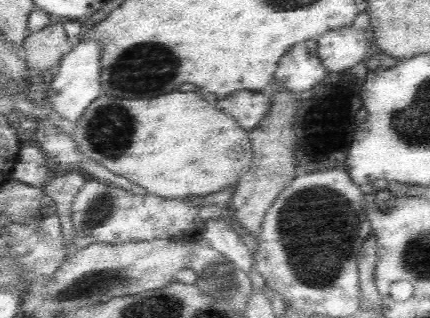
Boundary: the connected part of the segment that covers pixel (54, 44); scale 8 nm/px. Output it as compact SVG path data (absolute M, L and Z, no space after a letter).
M51 21L41 31L27 34L21 48L25 62L27 62L27 68L29 68L29 78L41 80L44 71L57 67L63 60L63 57L73 49L73 47L69 47L70 44L71 42L68 40L65 30L63 30L61 21Z

